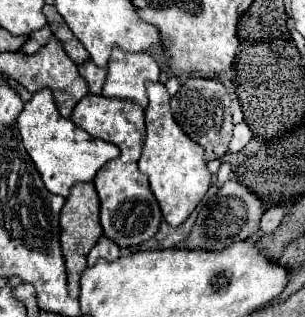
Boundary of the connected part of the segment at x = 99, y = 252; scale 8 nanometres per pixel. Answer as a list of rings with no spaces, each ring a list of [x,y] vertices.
[[[100,237],[100,241],[92,247],[90,255],[88,255],[88,265],[92,267],[98,259],[106,259],[106,261],[116,261],[120,257],[120,247],[110,241],[108,237]]]

